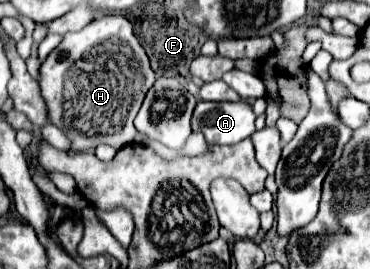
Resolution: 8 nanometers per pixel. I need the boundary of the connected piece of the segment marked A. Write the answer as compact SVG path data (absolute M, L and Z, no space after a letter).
M198 102L192 132L202 132L208 144L238 144L254 134L254 112L246 102Z

